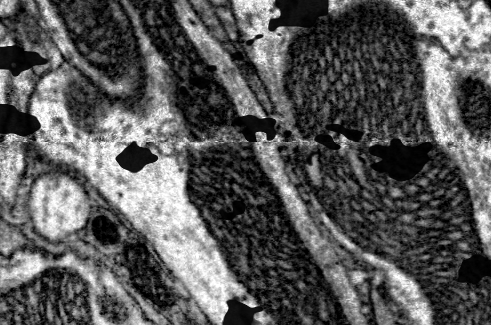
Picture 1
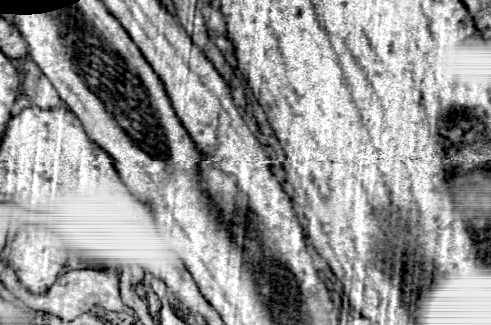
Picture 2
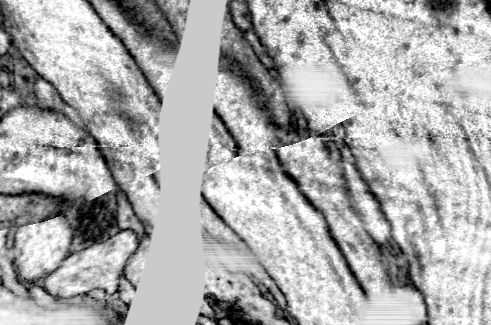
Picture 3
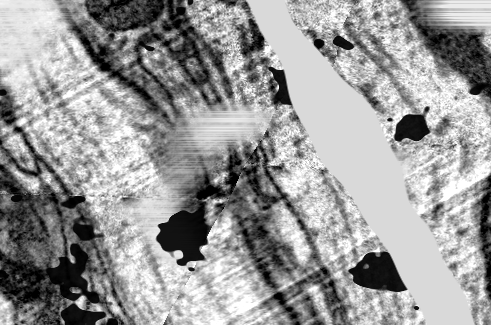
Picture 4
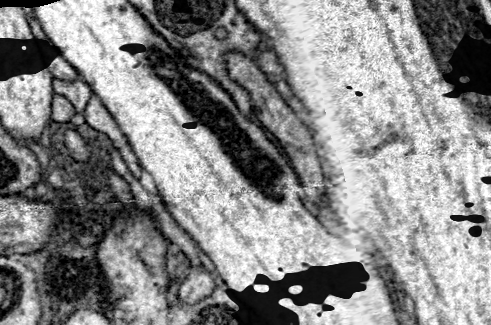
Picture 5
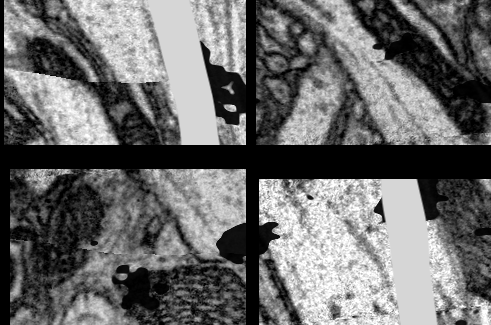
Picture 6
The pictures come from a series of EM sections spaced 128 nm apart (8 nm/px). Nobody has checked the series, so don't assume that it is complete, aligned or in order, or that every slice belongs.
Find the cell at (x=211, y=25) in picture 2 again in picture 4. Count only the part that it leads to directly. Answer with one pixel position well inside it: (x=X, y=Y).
(x=193, y=63)

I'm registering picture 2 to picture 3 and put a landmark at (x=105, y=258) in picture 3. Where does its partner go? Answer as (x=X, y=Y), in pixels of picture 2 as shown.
(x=100, y=287)

